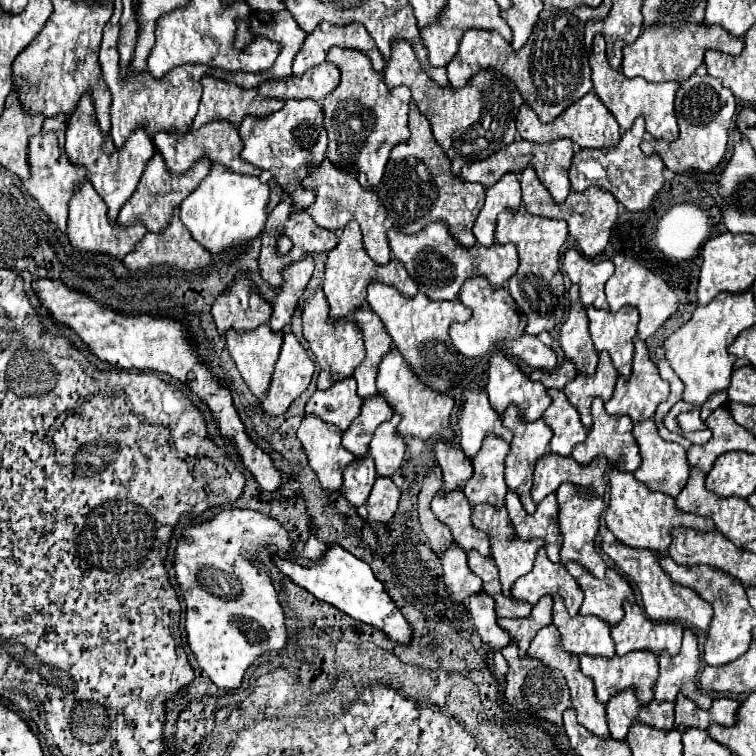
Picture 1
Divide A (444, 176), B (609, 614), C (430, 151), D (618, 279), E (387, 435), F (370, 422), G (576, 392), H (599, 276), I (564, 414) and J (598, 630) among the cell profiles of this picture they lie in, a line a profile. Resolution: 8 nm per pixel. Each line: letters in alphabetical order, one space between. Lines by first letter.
A C
B
D
E
F
G
H
I
J

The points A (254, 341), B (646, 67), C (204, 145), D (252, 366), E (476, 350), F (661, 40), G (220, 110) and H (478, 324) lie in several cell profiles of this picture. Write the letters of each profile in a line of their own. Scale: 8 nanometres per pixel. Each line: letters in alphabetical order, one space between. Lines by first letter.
A D
B F
C
E H
G

